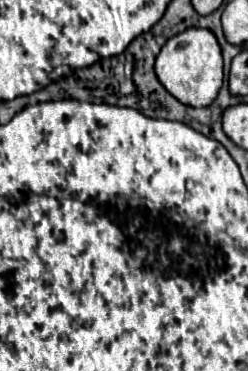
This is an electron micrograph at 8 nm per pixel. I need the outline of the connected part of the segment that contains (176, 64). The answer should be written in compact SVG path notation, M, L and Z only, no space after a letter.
M190 27L166 41L156 57L156 75L166 91L190 107L210 107L222 87L222 49L212 31Z

